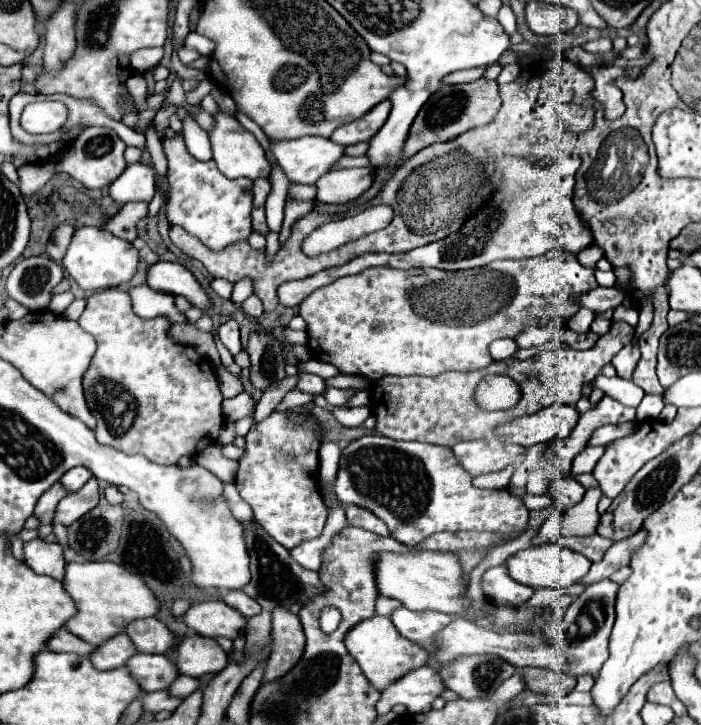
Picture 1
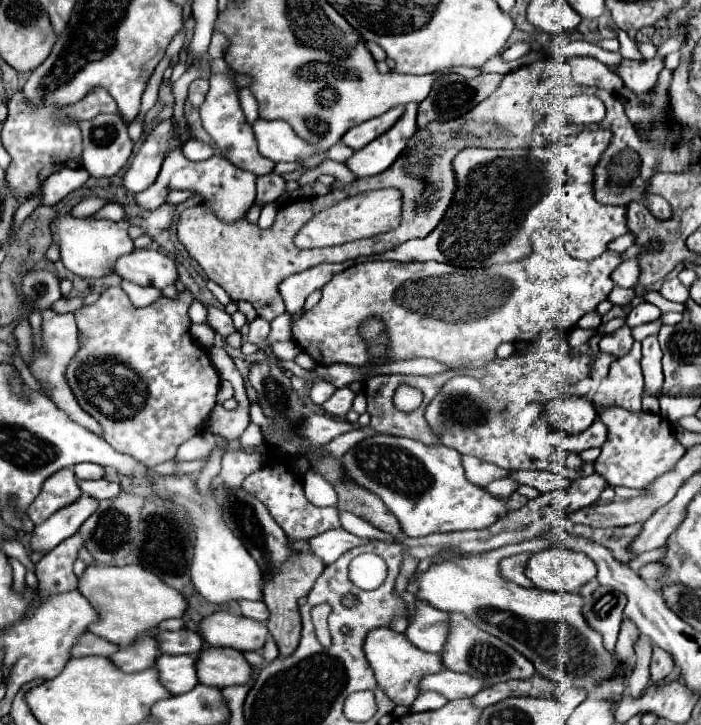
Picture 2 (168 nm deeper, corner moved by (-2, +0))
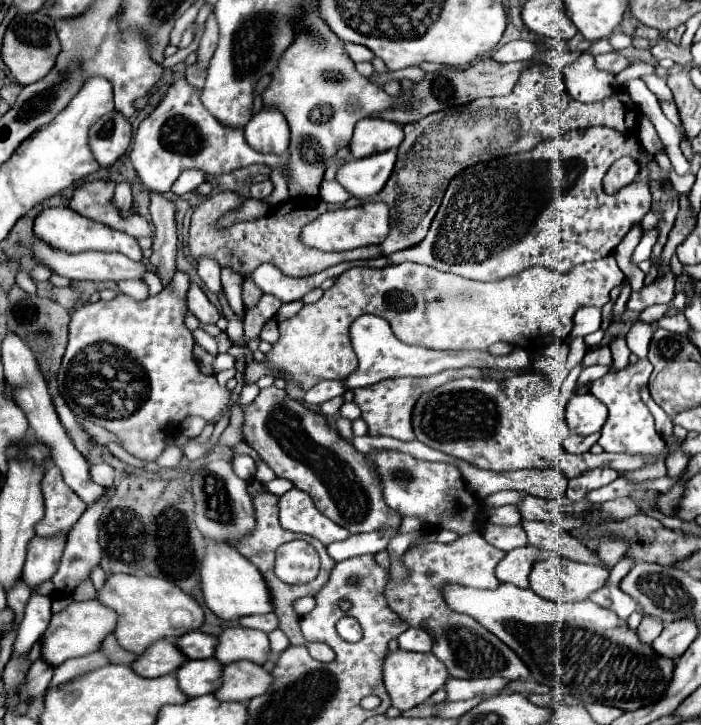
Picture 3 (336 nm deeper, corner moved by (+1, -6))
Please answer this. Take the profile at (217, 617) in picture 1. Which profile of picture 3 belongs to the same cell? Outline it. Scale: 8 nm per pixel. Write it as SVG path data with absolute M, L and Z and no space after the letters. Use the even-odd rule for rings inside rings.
M230 627L224 629L218 637L216 659L224 665L236 661L252 661L256 665L264 665L270 659L270 643L268 635L256 629L244 627Z

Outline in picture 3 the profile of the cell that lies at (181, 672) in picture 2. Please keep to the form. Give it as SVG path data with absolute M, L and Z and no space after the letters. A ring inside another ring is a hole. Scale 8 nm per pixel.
M202 659L202 661L186 661L174 675L178 677L180 689L188 697L208 695L220 689L224 665L218 659Z

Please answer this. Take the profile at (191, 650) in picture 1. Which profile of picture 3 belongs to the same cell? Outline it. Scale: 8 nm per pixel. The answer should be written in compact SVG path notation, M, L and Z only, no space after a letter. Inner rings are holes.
M238 661L226 665L222 687L214 695L220 701L248 703L250 699L264 695L264 691L268 691L270 685L272 685L272 673L268 673L264 667L256 663Z

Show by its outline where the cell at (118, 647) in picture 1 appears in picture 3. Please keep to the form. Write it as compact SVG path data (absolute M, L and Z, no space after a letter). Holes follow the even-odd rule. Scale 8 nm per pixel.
M162 639L156 641L144 655L140 655L132 669L142 677L162 677L168 673L174 673L182 663L186 661L186 655L178 651L174 639Z

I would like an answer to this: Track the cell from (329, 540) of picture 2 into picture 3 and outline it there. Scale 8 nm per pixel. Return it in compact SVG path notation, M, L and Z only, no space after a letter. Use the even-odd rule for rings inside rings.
M398 529L350 535L344 541L328 545L328 555L336 561L344 561L348 557L358 557L358 555L366 555L366 553L374 555L376 551L382 551L388 545L388 539L392 539L392 535L396 535L396 533L398 533Z

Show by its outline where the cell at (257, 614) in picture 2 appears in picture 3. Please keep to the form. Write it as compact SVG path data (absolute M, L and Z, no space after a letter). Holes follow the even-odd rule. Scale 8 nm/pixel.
M274 613L250 615L250 617L240 619L240 625L242 625L242 627L248 627L248 629L260 629L260 631L264 631L264 633L270 633L270 631L278 629L278 617L276 617Z

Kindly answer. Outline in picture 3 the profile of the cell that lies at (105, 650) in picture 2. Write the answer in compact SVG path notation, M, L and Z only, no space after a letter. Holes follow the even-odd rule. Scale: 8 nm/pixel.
M114 635L106 637L106 641L102 643L102 653L108 657L110 663L126 663L126 665L130 665L130 663L136 661L134 653L128 653L128 651L124 651L124 649L118 647Z

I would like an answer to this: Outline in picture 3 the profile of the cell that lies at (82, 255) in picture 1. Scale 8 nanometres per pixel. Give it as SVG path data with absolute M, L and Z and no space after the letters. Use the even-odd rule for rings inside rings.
M48 207L48 209L44 209L36 217L34 231L36 231L38 239L44 239L48 245L62 249L62 251L68 251L68 253L80 253L80 251L106 251L106 253L110 253L110 251L116 251L116 253L130 257L132 261L142 259L142 249L134 237L130 237L124 231L116 231L116 229L110 229L102 223L90 221L90 219L78 215L76 211L72 211L70 207Z

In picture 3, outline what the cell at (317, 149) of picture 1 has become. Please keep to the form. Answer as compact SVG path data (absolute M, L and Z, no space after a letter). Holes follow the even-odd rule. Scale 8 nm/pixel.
M262 107L244 127L246 141L260 153L284 155L290 141L286 117L276 107Z

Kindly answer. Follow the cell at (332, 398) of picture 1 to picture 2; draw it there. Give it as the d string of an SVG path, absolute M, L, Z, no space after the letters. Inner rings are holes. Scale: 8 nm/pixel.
M315 381L315 385L313 385L309 397L313 399L313 403L323 405L335 391L337 391L337 389L335 389L331 383L327 383L327 381Z

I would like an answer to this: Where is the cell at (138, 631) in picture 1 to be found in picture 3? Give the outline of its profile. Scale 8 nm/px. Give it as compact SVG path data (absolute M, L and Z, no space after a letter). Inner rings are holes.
M192 631L192 633L186 633L178 639L178 647L188 659L214 657L216 643L218 643L218 639L214 635L208 635L202 631Z

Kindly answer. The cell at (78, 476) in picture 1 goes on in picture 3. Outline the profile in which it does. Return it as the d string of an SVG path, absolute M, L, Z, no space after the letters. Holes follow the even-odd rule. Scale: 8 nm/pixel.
M94 463L90 467L90 475L102 487L108 487L110 489L112 483L114 483L114 469L108 463Z

